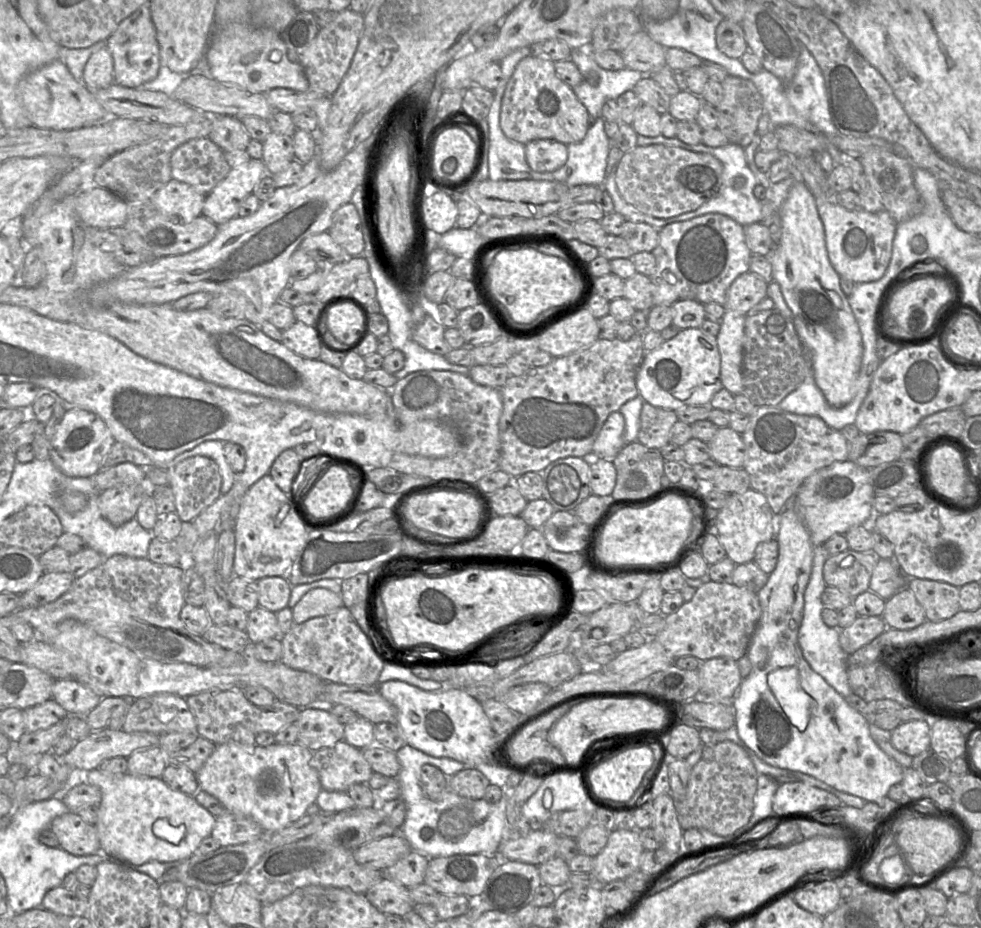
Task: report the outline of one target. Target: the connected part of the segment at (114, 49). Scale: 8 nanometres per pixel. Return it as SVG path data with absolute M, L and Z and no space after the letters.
M150 3L122 20L107 39L106 47L114 60L114 82L127 87L140 87L153 80L161 67L160 48L156 38L156 29L151 17Z

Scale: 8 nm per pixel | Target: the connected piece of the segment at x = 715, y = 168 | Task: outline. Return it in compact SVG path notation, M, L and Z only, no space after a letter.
M662 144L636 146L618 163L615 182L621 197L643 214L671 218L698 209L716 197L722 186L723 165L707 153Z

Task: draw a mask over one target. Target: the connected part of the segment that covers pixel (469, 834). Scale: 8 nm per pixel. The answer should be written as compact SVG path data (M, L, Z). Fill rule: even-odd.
M409 744L395 752L400 764L396 777L400 785L400 798L406 805L406 816L399 829L413 851L428 858L457 854L481 854L498 856L498 849L505 840L505 815L499 803L489 803L484 798L470 799L453 791L447 791L438 800L430 800L420 786L420 770L424 764L439 768L447 777L452 777L466 766L454 759L433 757Z

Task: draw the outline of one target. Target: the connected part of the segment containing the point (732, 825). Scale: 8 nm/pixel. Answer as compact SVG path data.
M732 741L713 747L711 759L701 759L692 767L685 799L675 803L683 830L704 828L719 836L729 836L744 827L754 809L758 772L748 754Z

